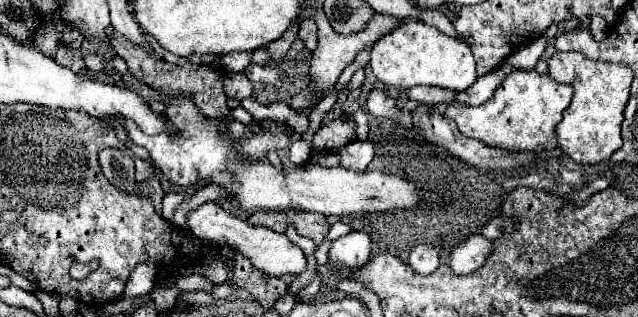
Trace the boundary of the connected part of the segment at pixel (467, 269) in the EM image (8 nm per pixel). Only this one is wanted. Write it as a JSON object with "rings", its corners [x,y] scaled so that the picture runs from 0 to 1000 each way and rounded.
{"rings":[[[755,738],[734,751],[727,770],[715,776],[705,808],[705,845],[712,864],[737,864],[759,833],[759,814],[771,795],[771,757]]]}

